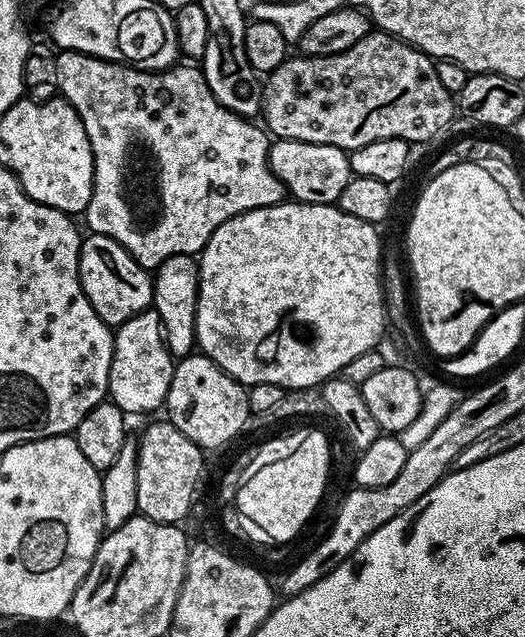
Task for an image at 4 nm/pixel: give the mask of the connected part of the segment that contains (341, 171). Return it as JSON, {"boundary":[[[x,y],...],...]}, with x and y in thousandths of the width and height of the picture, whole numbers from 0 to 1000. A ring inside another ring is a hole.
{"boundary":[[[522,217],[512,226],[512,257],[545,301],[568,319],[640,320],[669,278],[665,243],[638,228]]]}

